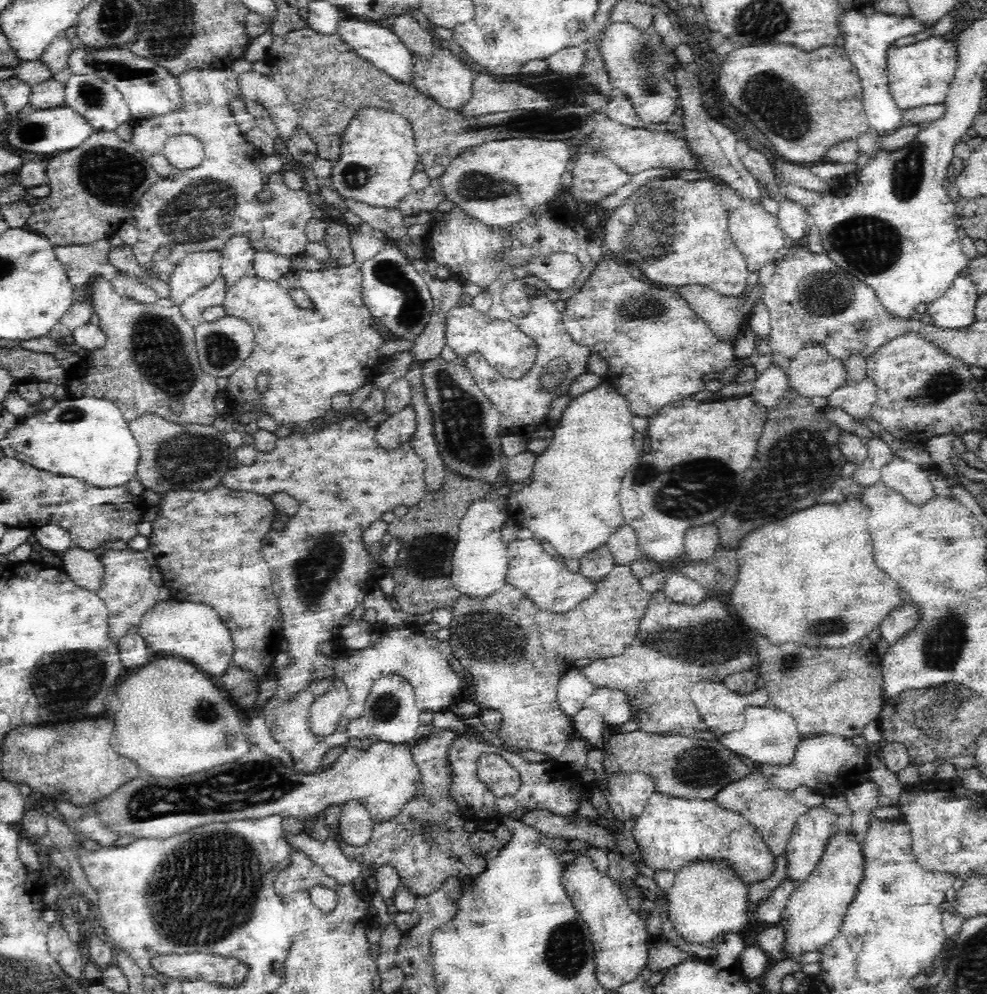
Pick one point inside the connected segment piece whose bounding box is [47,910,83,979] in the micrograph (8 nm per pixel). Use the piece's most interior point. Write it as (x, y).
(62, 949)

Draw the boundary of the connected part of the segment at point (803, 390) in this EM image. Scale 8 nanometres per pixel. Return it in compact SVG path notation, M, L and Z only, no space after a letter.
M806 339L786 367L791 389L811 398L826 396L848 378L845 360L831 354L824 341Z

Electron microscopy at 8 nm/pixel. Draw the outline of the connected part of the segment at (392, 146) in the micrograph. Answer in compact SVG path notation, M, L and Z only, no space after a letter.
M367 109L348 126L348 131L343 141L342 157L333 164L331 188L344 197L394 208L399 198L413 190L410 180L417 157L410 127L399 115Z

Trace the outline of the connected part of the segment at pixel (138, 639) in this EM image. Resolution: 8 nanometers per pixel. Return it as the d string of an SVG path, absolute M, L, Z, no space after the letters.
M132 626L117 644L119 657L126 668L143 665L156 655L148 641L140 636L139 628Z

